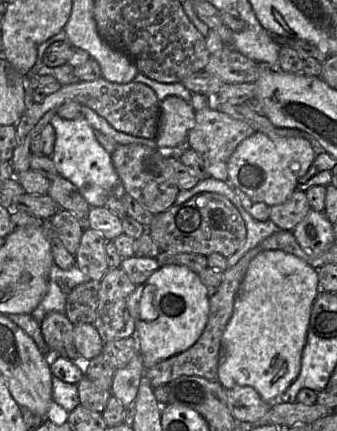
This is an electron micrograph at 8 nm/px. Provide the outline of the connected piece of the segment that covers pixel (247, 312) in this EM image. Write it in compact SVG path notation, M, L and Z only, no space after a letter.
M282 250L263 251L255 256L242 280L233 314L221 338L217 381L223 388L251 386L264 401L276 401L299 375L310 315L319 292L317 270L305 261Z

